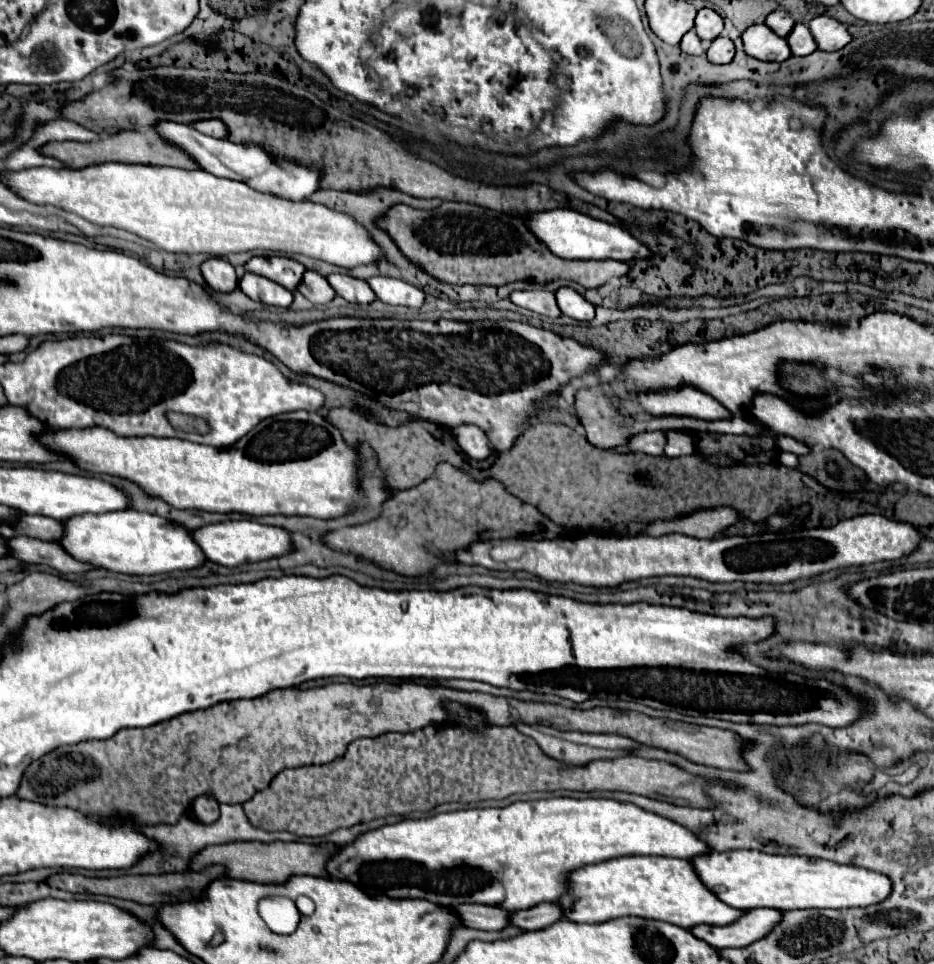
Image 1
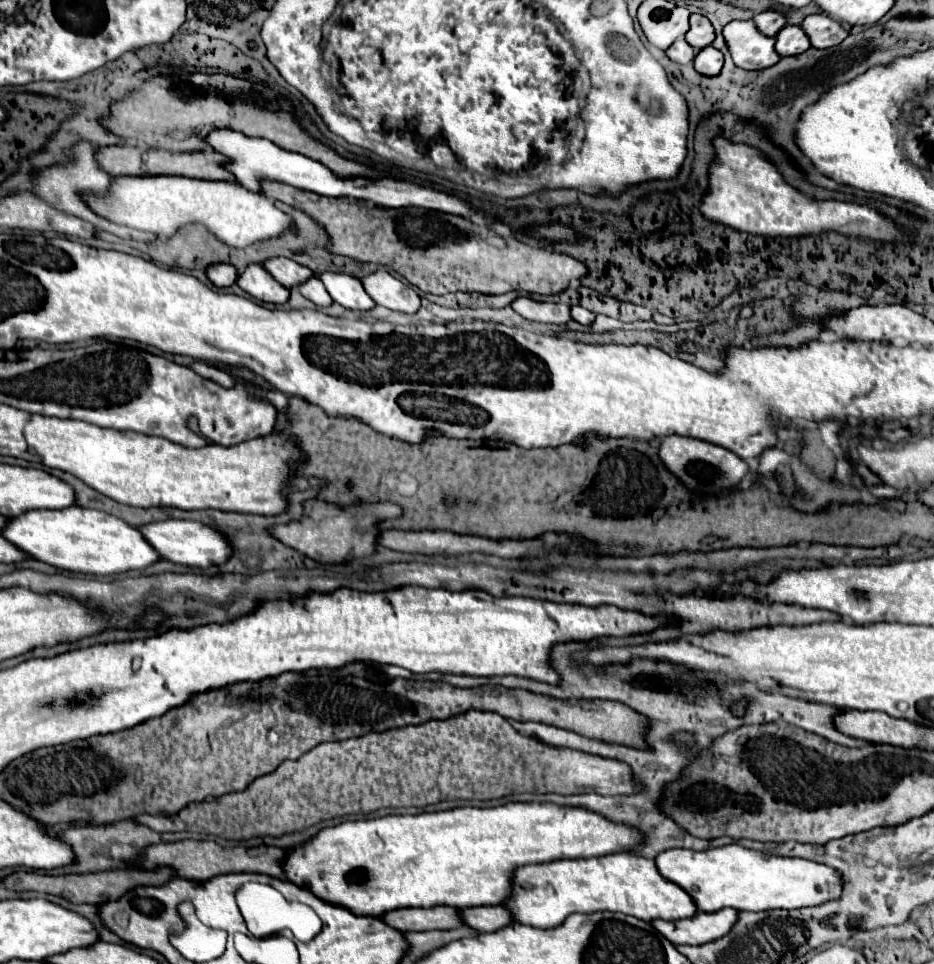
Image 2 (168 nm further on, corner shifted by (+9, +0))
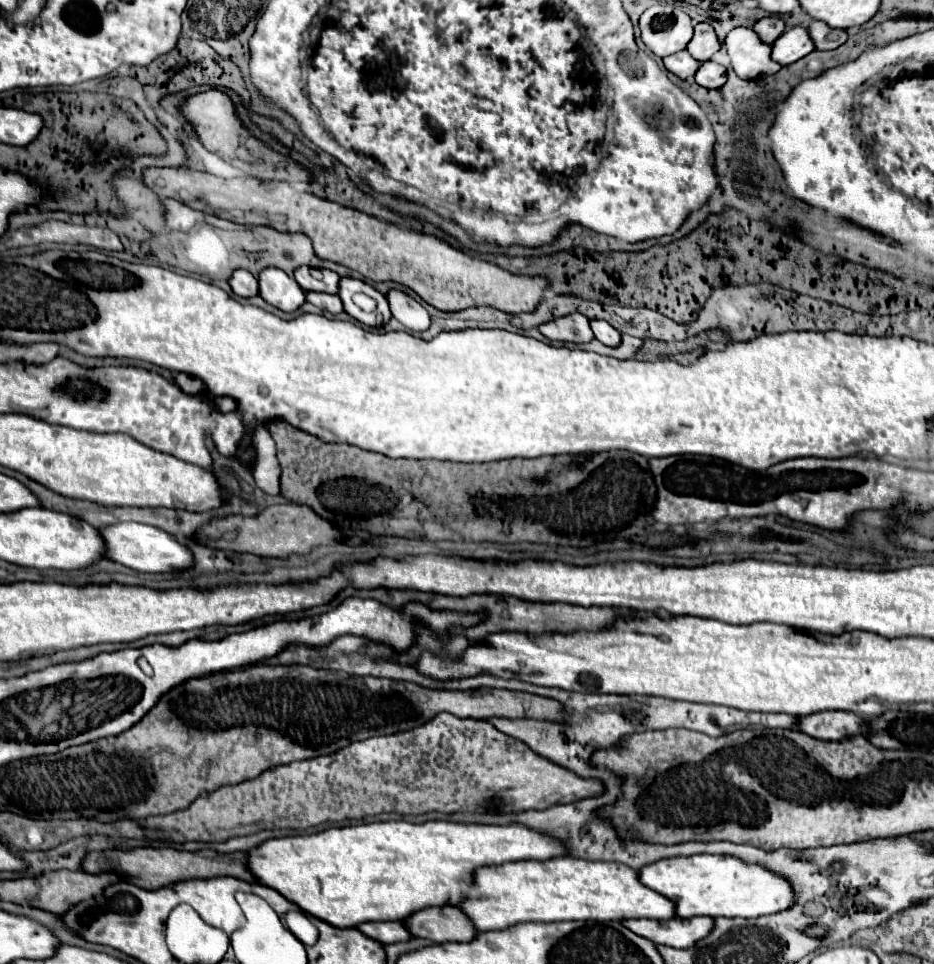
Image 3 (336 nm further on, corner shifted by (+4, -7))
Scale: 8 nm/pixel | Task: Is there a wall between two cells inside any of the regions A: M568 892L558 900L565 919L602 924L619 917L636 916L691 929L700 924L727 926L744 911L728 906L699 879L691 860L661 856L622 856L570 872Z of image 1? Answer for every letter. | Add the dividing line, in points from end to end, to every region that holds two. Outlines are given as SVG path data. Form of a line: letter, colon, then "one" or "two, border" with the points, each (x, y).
A: one

